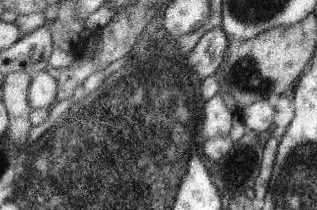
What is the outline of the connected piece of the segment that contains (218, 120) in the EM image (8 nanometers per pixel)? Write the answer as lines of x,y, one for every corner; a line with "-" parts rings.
215,93
203,105
203,128
201,128
201,132
205,138
224,137
231,128
233,112
225,106
219,93

